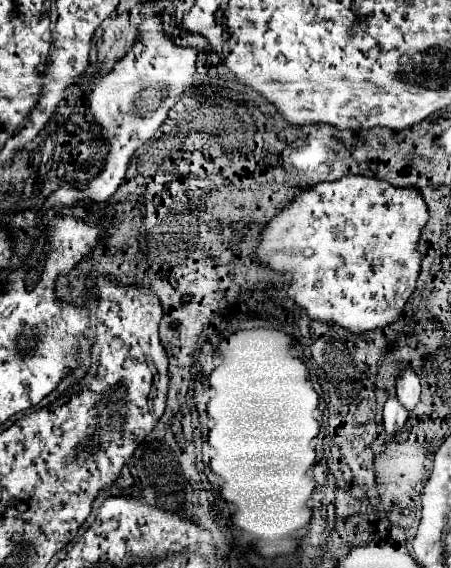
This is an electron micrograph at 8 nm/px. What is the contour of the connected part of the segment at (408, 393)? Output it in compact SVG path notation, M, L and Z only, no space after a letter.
M403 368L397 376L397 398L399 402L407 408L413 410L419 402L421 386L419 386L419 376L413 368Z

